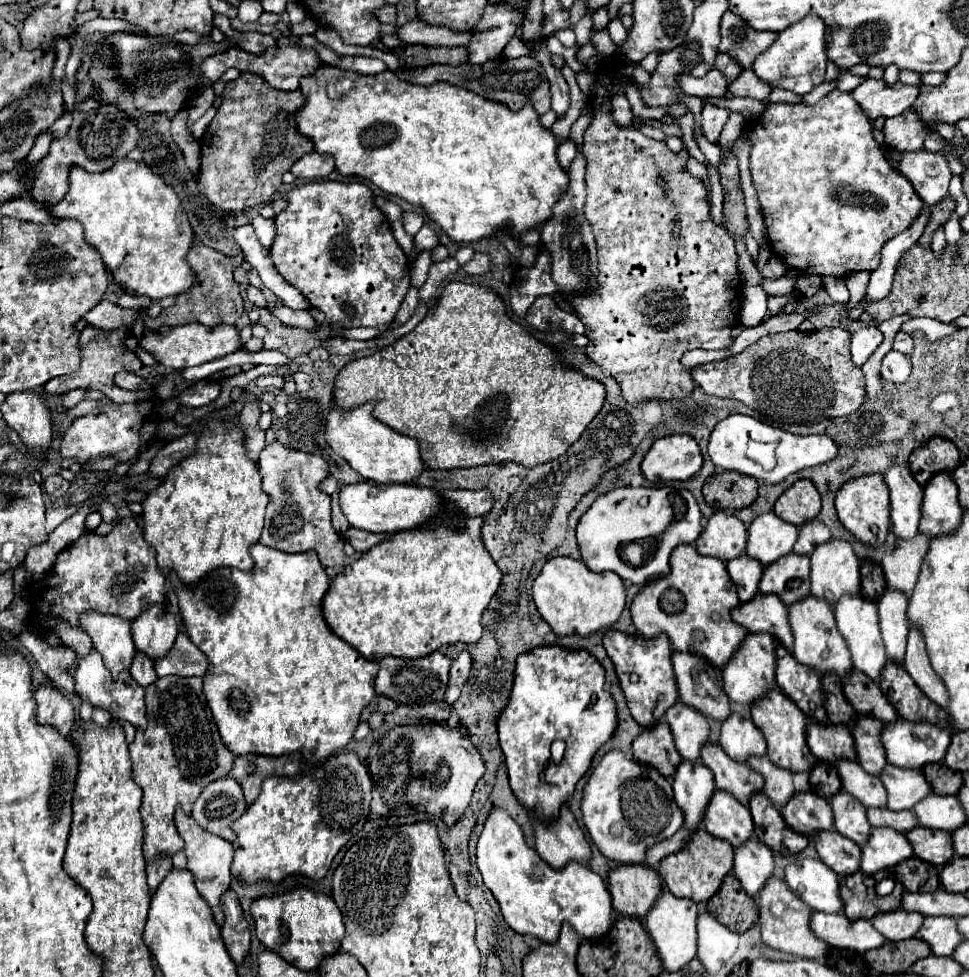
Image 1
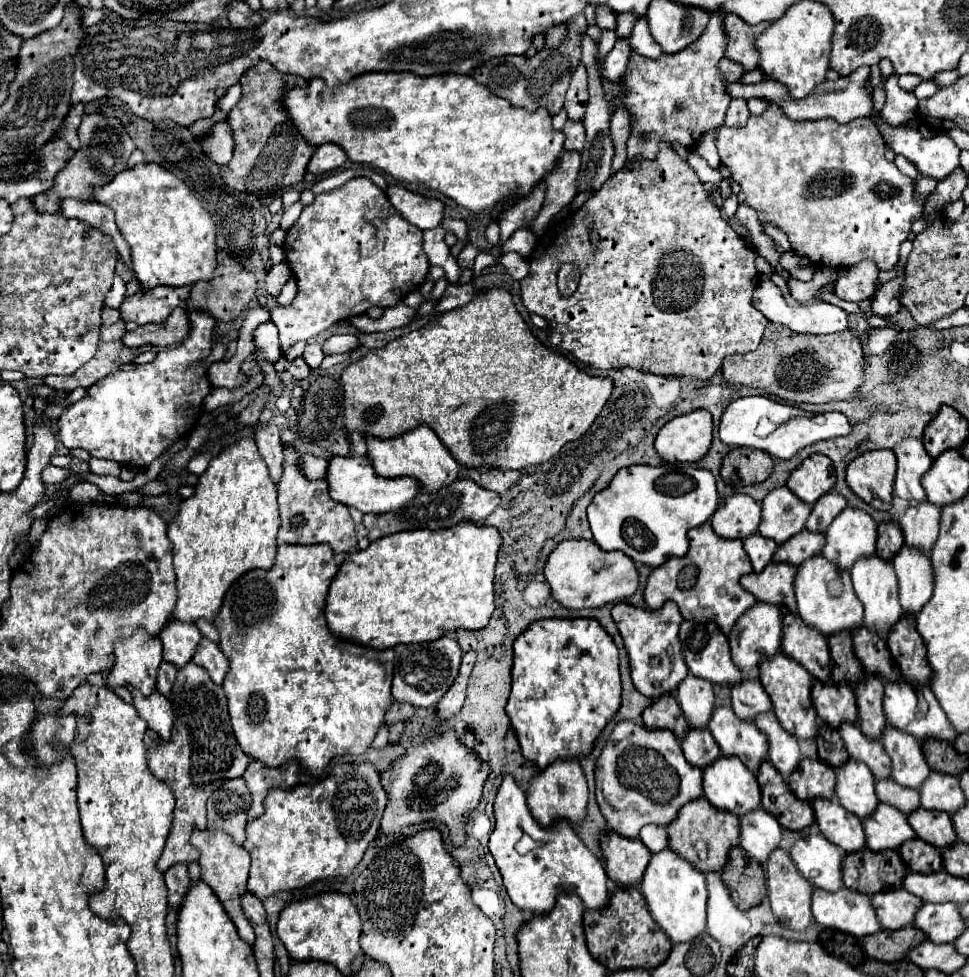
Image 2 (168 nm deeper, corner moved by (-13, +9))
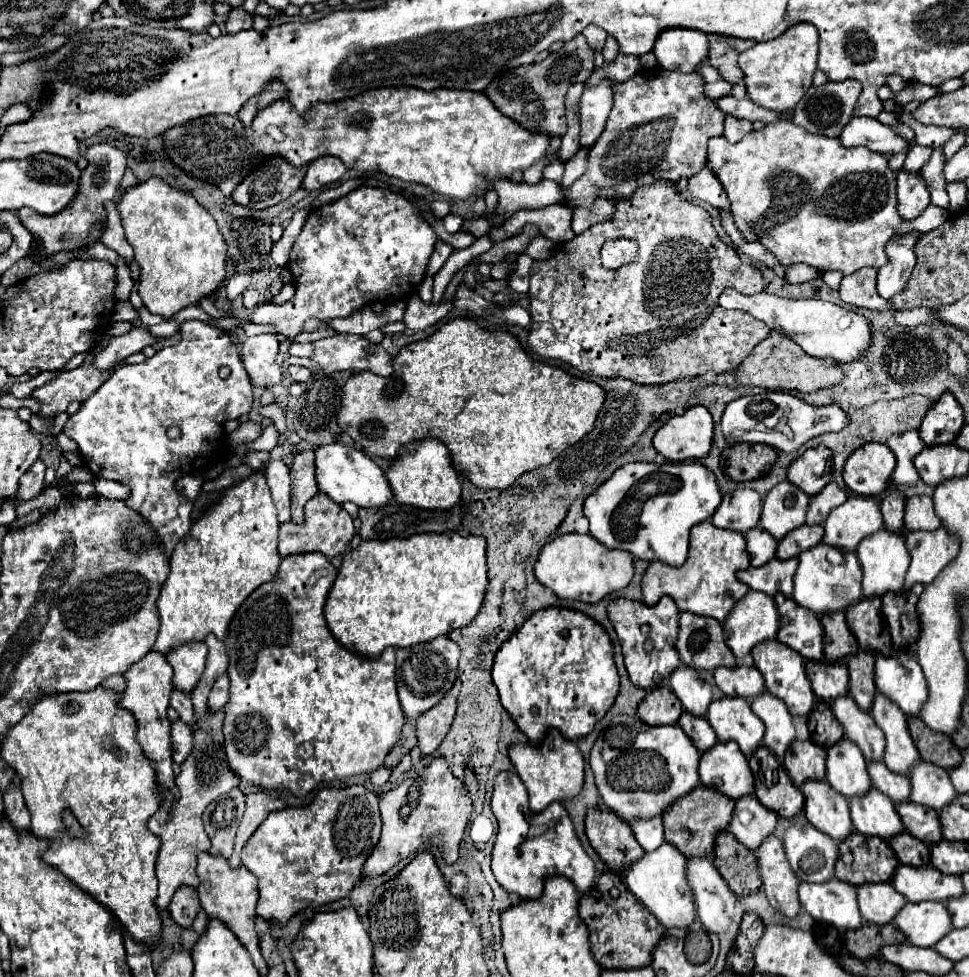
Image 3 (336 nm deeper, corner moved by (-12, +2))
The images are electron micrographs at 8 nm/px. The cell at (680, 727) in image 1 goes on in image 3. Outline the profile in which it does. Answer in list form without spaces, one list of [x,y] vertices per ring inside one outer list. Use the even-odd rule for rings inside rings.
[[[679,665],[667,679],[667,685],[673,689],[673,693],[683,703],[683,709],[691,715],[705,715],[711,697],[711,685],[699,677],[699,673],[693,667]]]

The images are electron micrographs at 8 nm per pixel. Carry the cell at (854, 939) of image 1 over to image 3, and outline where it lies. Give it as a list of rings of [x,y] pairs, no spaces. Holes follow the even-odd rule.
[[[831,877],[831,881],[825,883],[801,881],[799,901],[813,919],[829,923],[839,931],[859,929],[863,925],[855,887],[839,881],[837,877]]]

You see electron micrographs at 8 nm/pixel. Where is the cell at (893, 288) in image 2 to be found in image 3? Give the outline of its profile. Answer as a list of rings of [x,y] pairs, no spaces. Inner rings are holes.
[[[911,231],[907,233],[907,237],[895,237],[895,241],[887,245],[889,263],[883,265],[877,273],[877,291],[881,297],[891,299],[907,285],[907,279],[911,277],[911,271],[917,261],[913,249],[917,245],[919,235],[919,231]]]

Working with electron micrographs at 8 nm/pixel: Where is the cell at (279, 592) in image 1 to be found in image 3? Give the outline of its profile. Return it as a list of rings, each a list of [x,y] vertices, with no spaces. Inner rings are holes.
[[[307,553],[307,555],[291,555],[285,557],[281,561],[279,567],[279,579],[271,581],[271,583],[263,583],[257,591],[251,593],[251,597],[241,605],[241,609],[237,611],[237,615],[233,617],[231,625],[229,625],[229,637],[225,639],[227,647],[229,647],[229,679],[231,679],[231,697],[229,703],[225,705],[225,721],[223,721],[223,737],[225,737],[225,757],[231,765],[231,771],[247,781],[249,785],[257,785],[265,791],[271,789],[287,789],[297,797],[305,797],[309,795],[319,783],[329,783],[335,779],[347,779],[347,777],[355,777],[361,773],[373,773],[375,769],[383,767],[383,761],[387,757],[387,753],[393,749],[393,745],[399,741],[401,737],[401,729],[405,725],[405,713],[401,709],[401,703],[397,699],[397,689],[395,689],[395,649],[387,647],[379,657],[375,659],[367,659],[367,657],[359,657],[351,651],[347,651],[345,647],[341,647],[335,637],[331,635],[327,623],[325,623],[325,615],[323,615],[323,607],[325,607],[325,597],[333,585],[337,577],[337,569],[329,563],[327,557],[319,555],[319,553]]]

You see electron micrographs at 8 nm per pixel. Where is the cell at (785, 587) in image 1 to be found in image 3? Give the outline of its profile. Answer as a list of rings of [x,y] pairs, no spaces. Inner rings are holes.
[[[801,525],[801,529],[793,529],[783,541],[779,541],[777,559],[791,559],[797,557],[801,551],[811,549],[813,545],[819,545],[823,539],[823,527],[821,525]]]

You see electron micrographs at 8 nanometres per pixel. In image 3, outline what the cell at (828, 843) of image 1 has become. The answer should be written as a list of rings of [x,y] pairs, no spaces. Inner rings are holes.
[[[805,781],[801,787],[805,795],[805,817],[811,825],[819,831],[827,833],[835,841],[843,841],[851,831],[851,817],[849,817],[849,801],[831,789],[827,781]]]

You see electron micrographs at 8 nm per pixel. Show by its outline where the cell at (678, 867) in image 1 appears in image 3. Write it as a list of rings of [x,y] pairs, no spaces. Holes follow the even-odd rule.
[[[703,785],[695,787],[691,793],[673,801],[671,807],[663,811],[663,825],[665,825],[665,841],[675,845],[685,857],[707,857],[713,851],[715,837],[719,831],[725,831],[735,801],[723,797],[723,793],[715,793],[713,789],[703,789]]]

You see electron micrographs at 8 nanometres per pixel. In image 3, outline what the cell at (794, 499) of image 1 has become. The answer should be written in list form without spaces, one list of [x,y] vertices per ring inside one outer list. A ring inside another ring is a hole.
[[[823,445],[807,449],[787,469],[787,479],[807,495],[817,495],[831,481],[831,451]]]

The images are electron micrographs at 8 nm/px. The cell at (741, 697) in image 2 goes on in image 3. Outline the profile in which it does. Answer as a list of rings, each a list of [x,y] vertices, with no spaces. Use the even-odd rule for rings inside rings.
[[[737,665],[735,669],[719,667],[713,671],[713,677],[715,677],[717,687],[725,695],[731,695],[731,697],[741,695],[745,699],[753,699],[761,695],[765,689],[763,675],[759,673],[759,669],[753,669],[747,665]]]

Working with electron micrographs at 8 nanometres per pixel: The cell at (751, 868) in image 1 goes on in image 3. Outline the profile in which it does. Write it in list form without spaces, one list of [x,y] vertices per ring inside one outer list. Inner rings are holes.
[[[741,797],[739,801],[735,801],[729,831],[745,847],[755,851],[759,843],[773,833],[775,823],[777,823],[777,813],[759,805],[757,797]]]

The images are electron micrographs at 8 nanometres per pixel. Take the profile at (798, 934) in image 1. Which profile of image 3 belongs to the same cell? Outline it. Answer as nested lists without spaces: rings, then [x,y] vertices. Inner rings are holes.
[[[775,835],[765,837],[755,855],[759,861],[763,891],[771,901],[771,907],[787,917],[795,917],[801,907],[797,897],[799,881],[787,863],[783,841],[777,839]]]

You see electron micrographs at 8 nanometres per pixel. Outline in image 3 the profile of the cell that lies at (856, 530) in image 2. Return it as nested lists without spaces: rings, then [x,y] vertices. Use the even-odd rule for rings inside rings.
[[[849,497],[825,519],[823,543],[845,551],[855,551],[859,541],[883,527],[883,515],[877,497]]]

